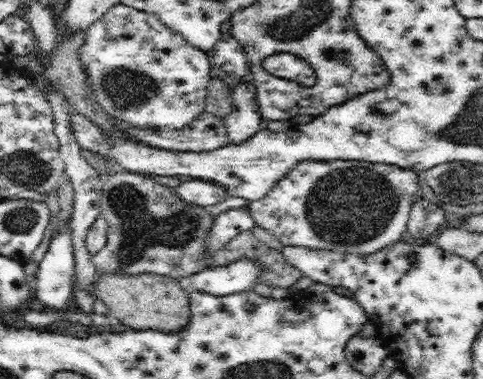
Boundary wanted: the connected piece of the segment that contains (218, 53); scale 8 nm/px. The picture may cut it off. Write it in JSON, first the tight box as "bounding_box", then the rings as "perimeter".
{"bounding_box":[211,34,252,83],"perimeter":[[[231,34],[221,36],[214,45],[211,62],[222,71],[228,72],[235,80],[239,80],[239,83],[247,83],[252,76],[243,46]]]}

